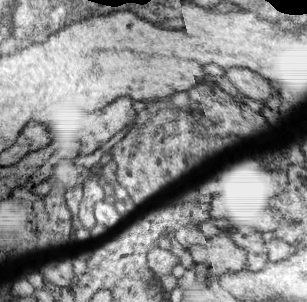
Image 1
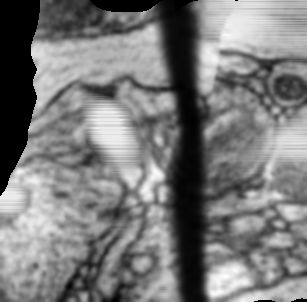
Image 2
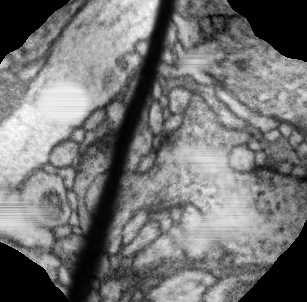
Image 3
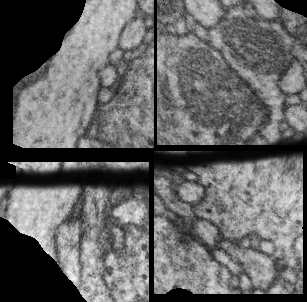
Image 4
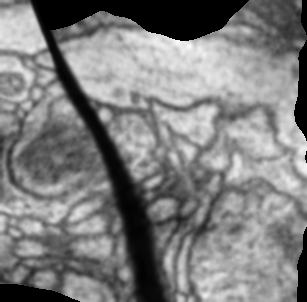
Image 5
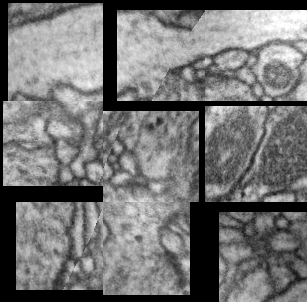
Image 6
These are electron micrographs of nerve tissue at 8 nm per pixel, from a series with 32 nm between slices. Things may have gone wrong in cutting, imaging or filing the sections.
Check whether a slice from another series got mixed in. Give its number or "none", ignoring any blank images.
none

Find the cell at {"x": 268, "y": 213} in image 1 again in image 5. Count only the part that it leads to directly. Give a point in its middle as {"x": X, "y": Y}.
{"x": 32, "y": 248}

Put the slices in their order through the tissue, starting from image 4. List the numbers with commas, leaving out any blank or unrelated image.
4, 1, 2, 6, 5, 3

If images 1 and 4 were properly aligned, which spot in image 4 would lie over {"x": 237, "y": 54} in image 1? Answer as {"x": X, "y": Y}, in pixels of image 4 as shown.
{"x": 110, "y": 32}

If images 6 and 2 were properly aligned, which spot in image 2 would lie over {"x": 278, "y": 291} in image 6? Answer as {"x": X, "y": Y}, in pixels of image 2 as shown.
{"x": 260, "y": 285}

